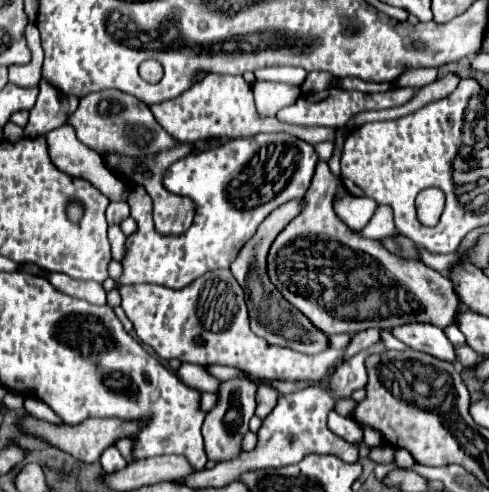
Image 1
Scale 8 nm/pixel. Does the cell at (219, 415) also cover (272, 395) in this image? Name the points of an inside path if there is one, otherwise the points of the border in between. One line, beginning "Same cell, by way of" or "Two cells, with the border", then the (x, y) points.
Two cells, with the border (254, 414), (256, 409), (255, 397), (257, 394), (258, 385)

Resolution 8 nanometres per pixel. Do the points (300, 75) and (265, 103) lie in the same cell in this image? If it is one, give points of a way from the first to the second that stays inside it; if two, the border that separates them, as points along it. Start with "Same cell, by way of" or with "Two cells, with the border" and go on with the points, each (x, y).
Two cells, with the border (256, 81), (277, 82), (287, 84), (288, 86), (295, 86), (297, 89), (302, 90)

